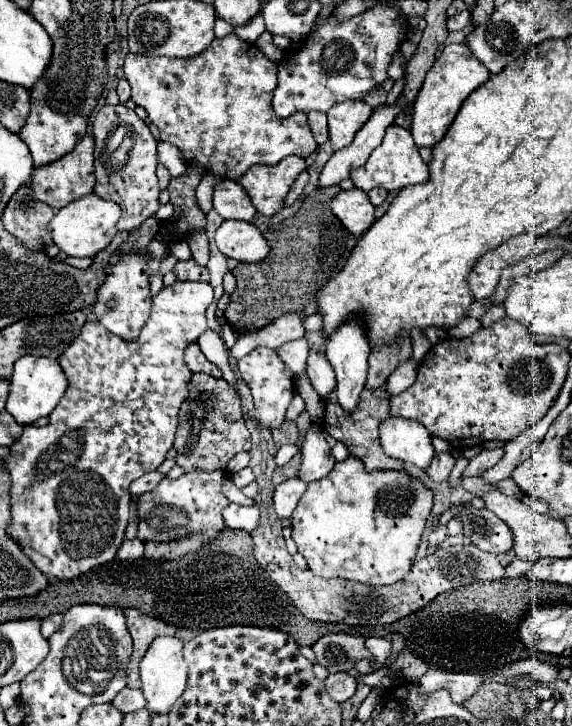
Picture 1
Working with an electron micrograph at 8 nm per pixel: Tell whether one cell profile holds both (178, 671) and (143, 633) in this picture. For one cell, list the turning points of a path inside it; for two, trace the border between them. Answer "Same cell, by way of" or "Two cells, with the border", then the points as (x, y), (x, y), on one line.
Two cells, with the border (142, 660), (150, 644), (158, 636), (173, 636), (183, 640), (185, 643)

